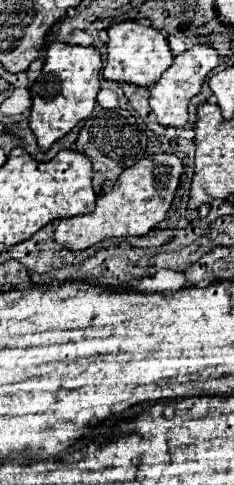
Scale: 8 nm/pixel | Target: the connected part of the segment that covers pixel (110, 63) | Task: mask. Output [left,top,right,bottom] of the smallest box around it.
[102,21,172,87]

